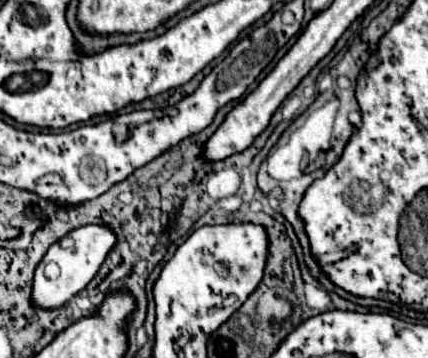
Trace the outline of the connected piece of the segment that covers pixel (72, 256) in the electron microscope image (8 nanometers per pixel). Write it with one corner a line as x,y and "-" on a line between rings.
82,225
78,229
72,229
68,235
64,235
60,241
56,241
40,265
36,267
34,283
32,283
32,299
34,305
56,309
70,301
76,293
80,293
98,273
102,263
106,261
108,253
116,245
116,233
110,225

